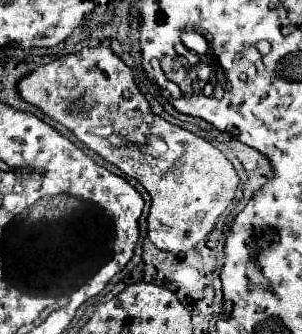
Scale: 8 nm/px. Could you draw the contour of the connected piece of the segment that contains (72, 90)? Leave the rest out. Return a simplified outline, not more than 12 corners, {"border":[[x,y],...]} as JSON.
{"border":[[110,47],[40,65],[28,103],[150,193],[186,253],[232,203],[216,147],[152,115]]}

